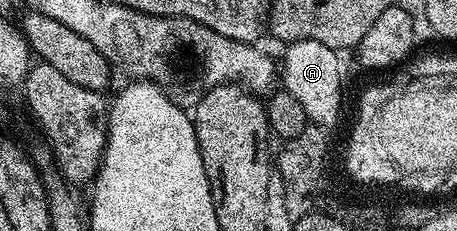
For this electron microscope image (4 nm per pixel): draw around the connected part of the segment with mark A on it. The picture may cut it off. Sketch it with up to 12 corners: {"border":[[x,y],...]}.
{"border":[[312,40],[282,49],[281,82],[324,130],[339,120],[336,49]]}

